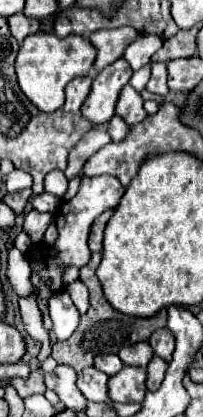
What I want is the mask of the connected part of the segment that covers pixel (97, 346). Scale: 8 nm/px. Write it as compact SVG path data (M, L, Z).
M92 253L88 265L84 265L80 269L80 281L90 289L90 309L86 315L80 317L80 325L78 329L72 333L72 347L70 347L70 339L68 341L56 341L52 345L52 357L58 363L64 365L72 365L76 371L90 367L94 357L98 353L118 353L122 347L126 345L134 345L136 341L148 341L148 337L152 335L154 329L166 327L166 309L162 309L160 313L156 313L156 317L124 317L124 313L116 313L116 309L112 309L104 297L104 291L100 289L100 281L96 277L96 269L100 265L102 255L100 253Z

